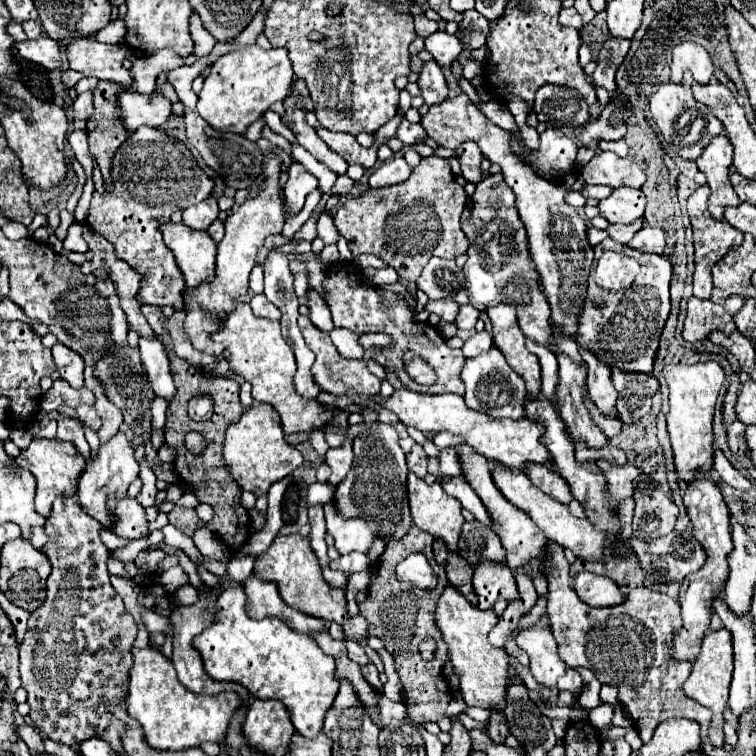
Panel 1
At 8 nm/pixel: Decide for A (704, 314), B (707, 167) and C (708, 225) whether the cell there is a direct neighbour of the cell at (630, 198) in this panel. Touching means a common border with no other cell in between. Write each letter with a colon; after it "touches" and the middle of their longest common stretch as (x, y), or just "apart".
A: apart
B: apart
C: apart

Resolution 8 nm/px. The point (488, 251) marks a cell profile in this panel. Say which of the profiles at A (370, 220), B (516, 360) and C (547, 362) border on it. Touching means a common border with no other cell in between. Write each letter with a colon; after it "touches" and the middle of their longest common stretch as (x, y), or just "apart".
A: touches (461, 227)
B: touches (515, 314)
C: touches (538, 342)

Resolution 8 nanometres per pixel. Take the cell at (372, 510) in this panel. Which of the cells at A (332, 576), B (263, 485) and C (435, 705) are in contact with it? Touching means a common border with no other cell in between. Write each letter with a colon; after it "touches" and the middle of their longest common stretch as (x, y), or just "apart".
A: apart
B: apart
C: touches (402, 536)

